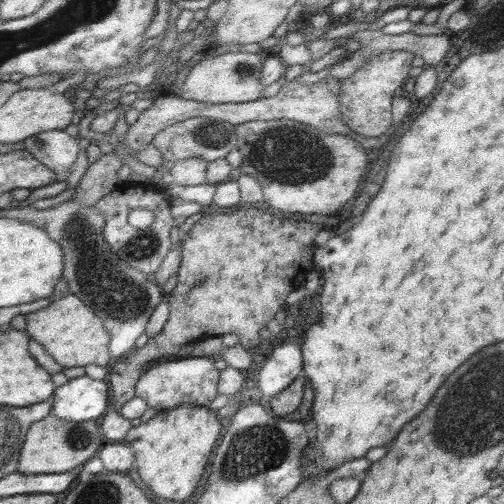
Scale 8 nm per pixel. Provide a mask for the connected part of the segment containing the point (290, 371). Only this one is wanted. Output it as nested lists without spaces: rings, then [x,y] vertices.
[[[283,342],[277,344],[261,364],[257,374],[257,390],[263,398],[281,392],[302,369],[302,352],[299,344]]]

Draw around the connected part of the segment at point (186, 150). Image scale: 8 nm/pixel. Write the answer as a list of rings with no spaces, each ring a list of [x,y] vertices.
[[[193,117],[166,126],[152,137],[151,143],[156,146],[164,161],[171,161],[172,164],[186,158],[200,158],[209,162],[224,158],[230,150],[236,148],[235,127],[234,124],[217,119]]]

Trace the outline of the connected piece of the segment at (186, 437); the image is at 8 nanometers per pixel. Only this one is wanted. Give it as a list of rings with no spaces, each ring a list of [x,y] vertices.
[[[187,403],[158,410],[146,422],[141,421],[138,426],[131,427],[123,442],[135,457],[133,474],[137,482],[143,480],[147,488],[159,498],[185,500],[185,496],[191,496],[201,482],[207,456],[219,440],[219,434],[221,426],[215,412],[206,405]]]

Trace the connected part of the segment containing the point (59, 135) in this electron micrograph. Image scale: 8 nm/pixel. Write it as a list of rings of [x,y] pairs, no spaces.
[[[50,130],[22,140],[22,146],[33,158],[50,168],[55,174],[55,182],[67,180],[71,164],[79,152],[77,140],[64,130]]]

